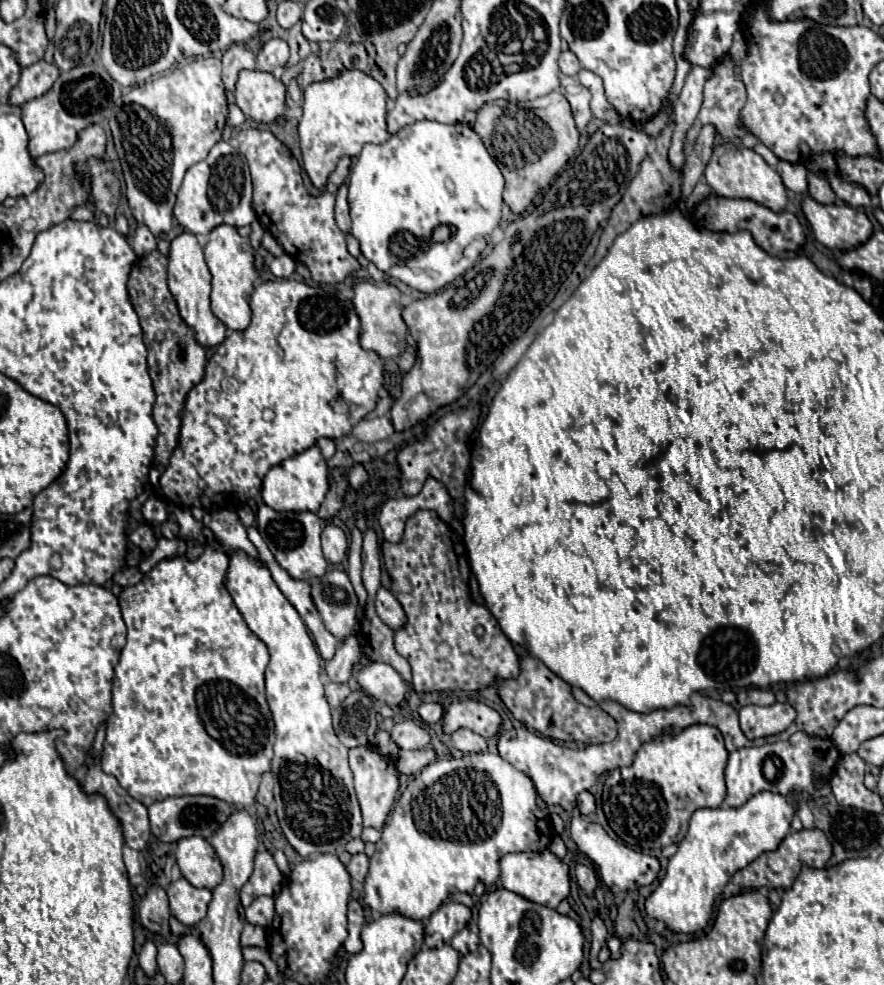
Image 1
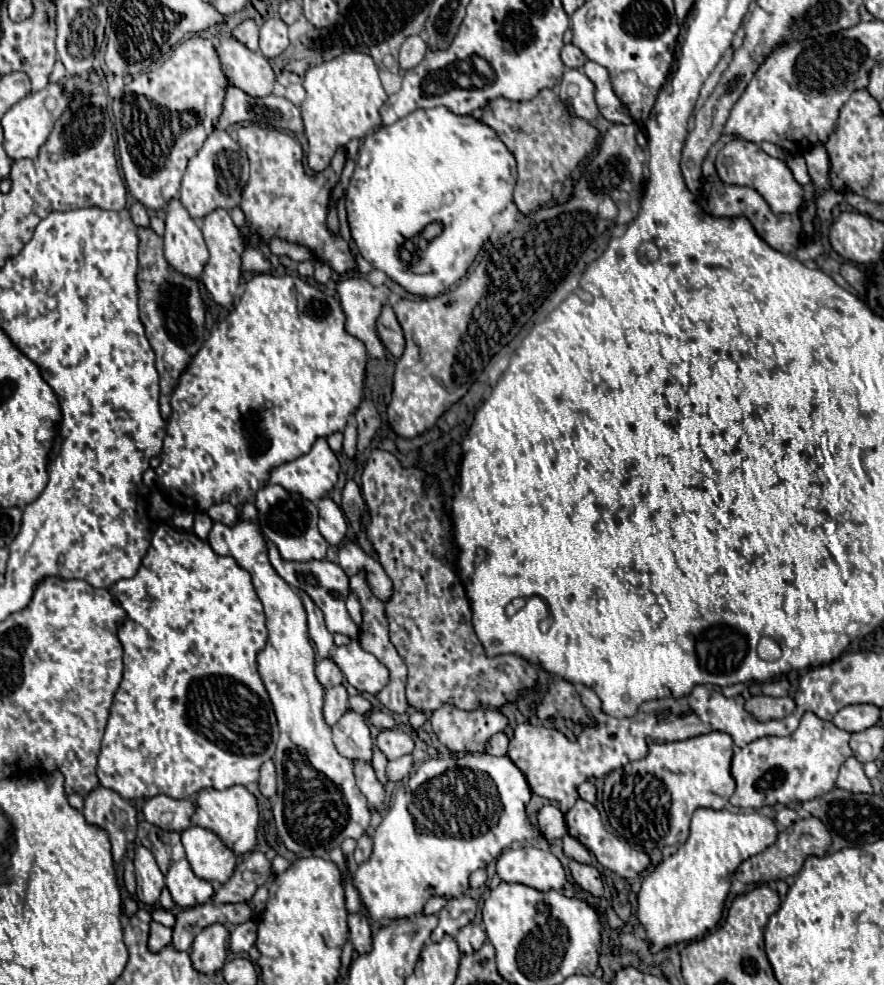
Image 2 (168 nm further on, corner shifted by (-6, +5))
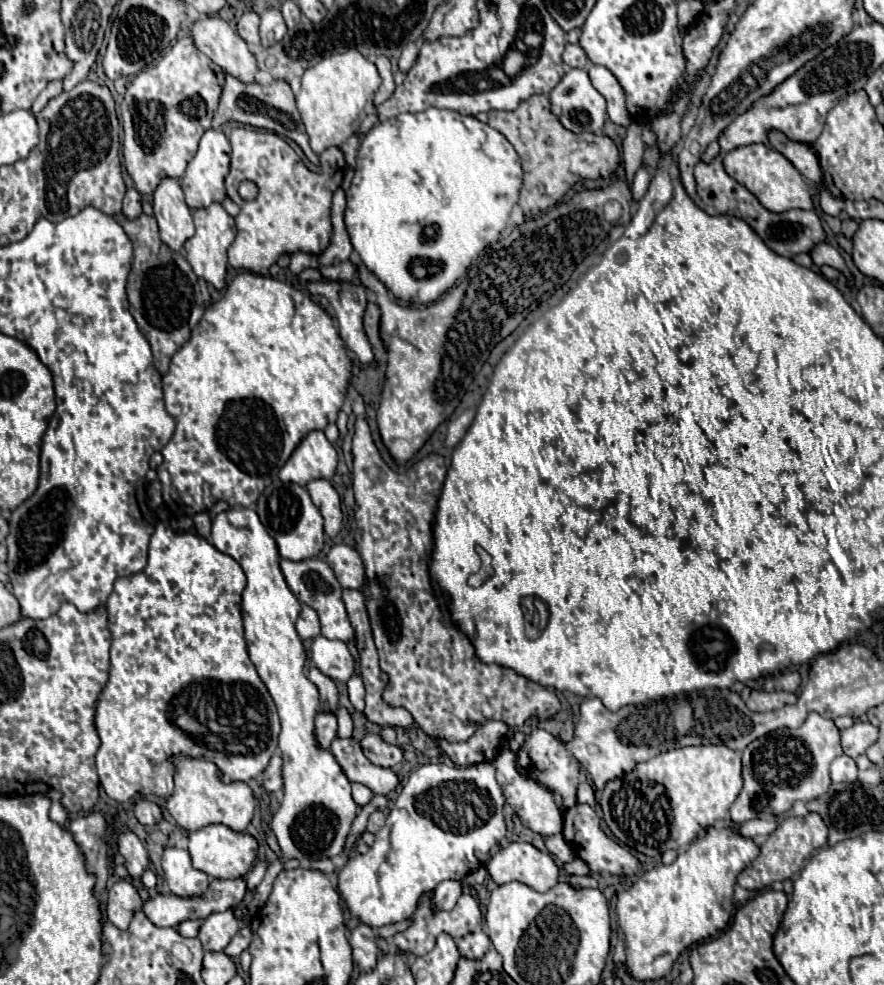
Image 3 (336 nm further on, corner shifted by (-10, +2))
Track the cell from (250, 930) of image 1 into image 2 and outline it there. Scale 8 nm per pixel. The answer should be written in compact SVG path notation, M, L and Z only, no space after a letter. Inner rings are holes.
M250 919L250 921L240 923L240 925L236 925L232 929L232 933L230 933L230 949L246 953L256 943L256 939L258 939L258 925Z

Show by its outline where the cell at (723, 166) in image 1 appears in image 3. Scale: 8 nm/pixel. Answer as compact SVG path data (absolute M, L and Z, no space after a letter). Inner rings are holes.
M750 144L740 146L726 154L724 168L728 176L738 180L744 188L748 188L764 208L772 212L786 212L792 208L812 210L812 198L808 192L808 184L802 178L802 174L776 150L764 146L764 144Z

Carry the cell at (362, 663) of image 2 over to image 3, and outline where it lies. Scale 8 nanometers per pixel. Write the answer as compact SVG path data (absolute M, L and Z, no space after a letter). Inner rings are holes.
M316 636L310 644L308 656L312 656L312 662L316 664L316 668L322 674L330 676L332 680L346 682L352 676L354 660L344 642Z

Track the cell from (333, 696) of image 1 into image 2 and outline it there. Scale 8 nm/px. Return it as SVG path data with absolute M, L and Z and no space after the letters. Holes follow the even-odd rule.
M344 685L338 687L330 687L330 691L326 691L326 705L324 705L324 719L326 723L332 727L348 709L348 693Z

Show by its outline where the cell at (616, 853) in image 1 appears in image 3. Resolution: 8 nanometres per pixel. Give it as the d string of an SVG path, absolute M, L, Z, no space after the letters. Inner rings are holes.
M576 804L572 806L564 816L564 838L568 846L574 850L578 858L582 858L592 872L610 872L610 874L636 874L640 870L638 860L632 856L626 846L620 846L617 841L608 838L600 828L600 818L588 804Z

